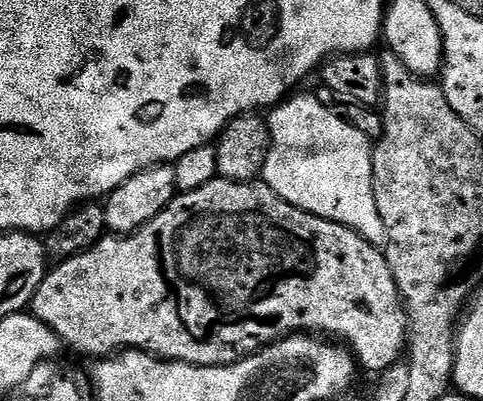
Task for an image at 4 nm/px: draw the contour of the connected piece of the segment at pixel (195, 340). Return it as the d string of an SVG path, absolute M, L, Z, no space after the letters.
M215 177L212 181L208 181L208 185L200 185L200 189L183 191L175 195L174 200L159 215L152 217L152 221L144 224L139 231L133 231L131 235L124 236L107 234L87 251L73 255L71 259L55 262L47 270L44 281L40 281L40 289L36 289L28 311L44 325L48 325L48 329L54 332L54 336L65 346L67 343L72 350L79 351L82 355L109 357L129 349L144 351L147 355L163 361L191 363L197 367L223 367L229 363L235 363L248 355L255 355L257 351L261 351L270 343L275 343L277 339L285 339L287 335L295 333L317 333L319 336L341 341L352 352L363 372L386 371L403 358L408 347L404 300L398 293L392 271L388 269L385 254L375 244L369 243L352 229L328 221L324 217L316 217L307 211L301 211L299 207L293 207L288 201L280 198L264 181L237 183Z

